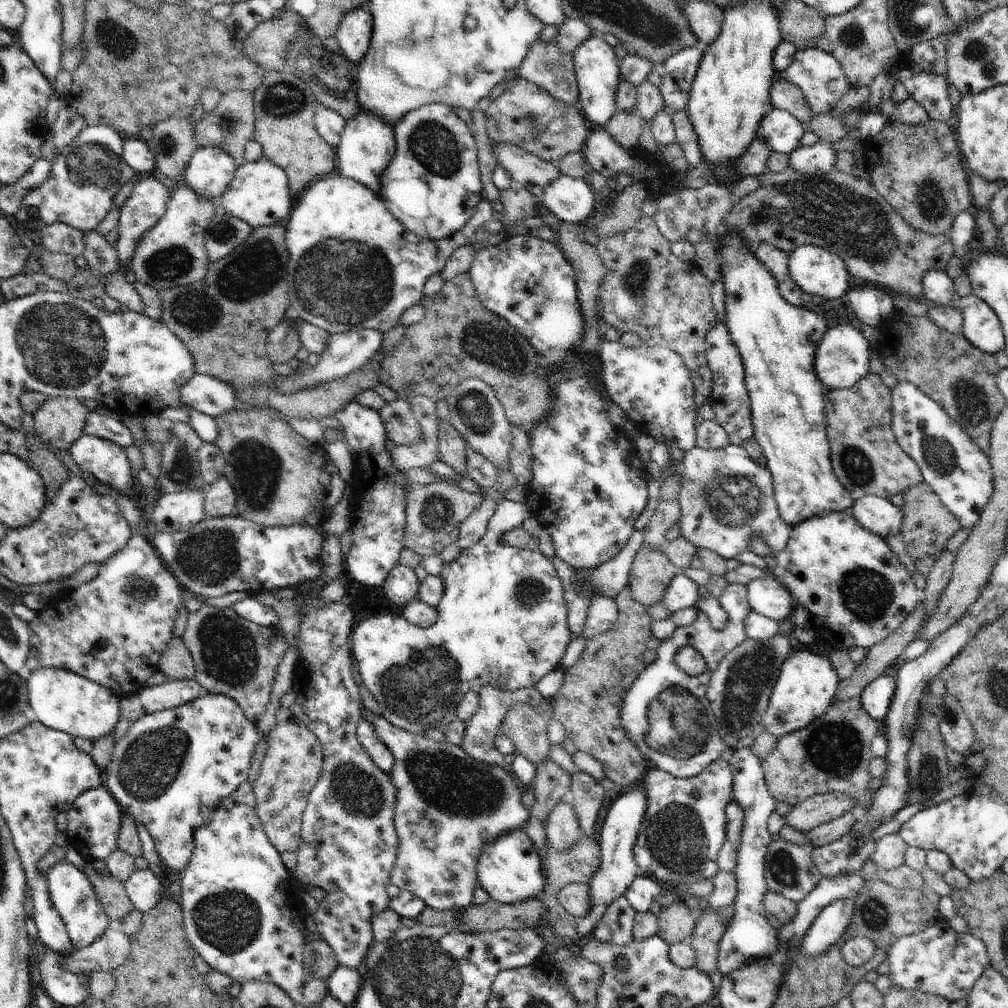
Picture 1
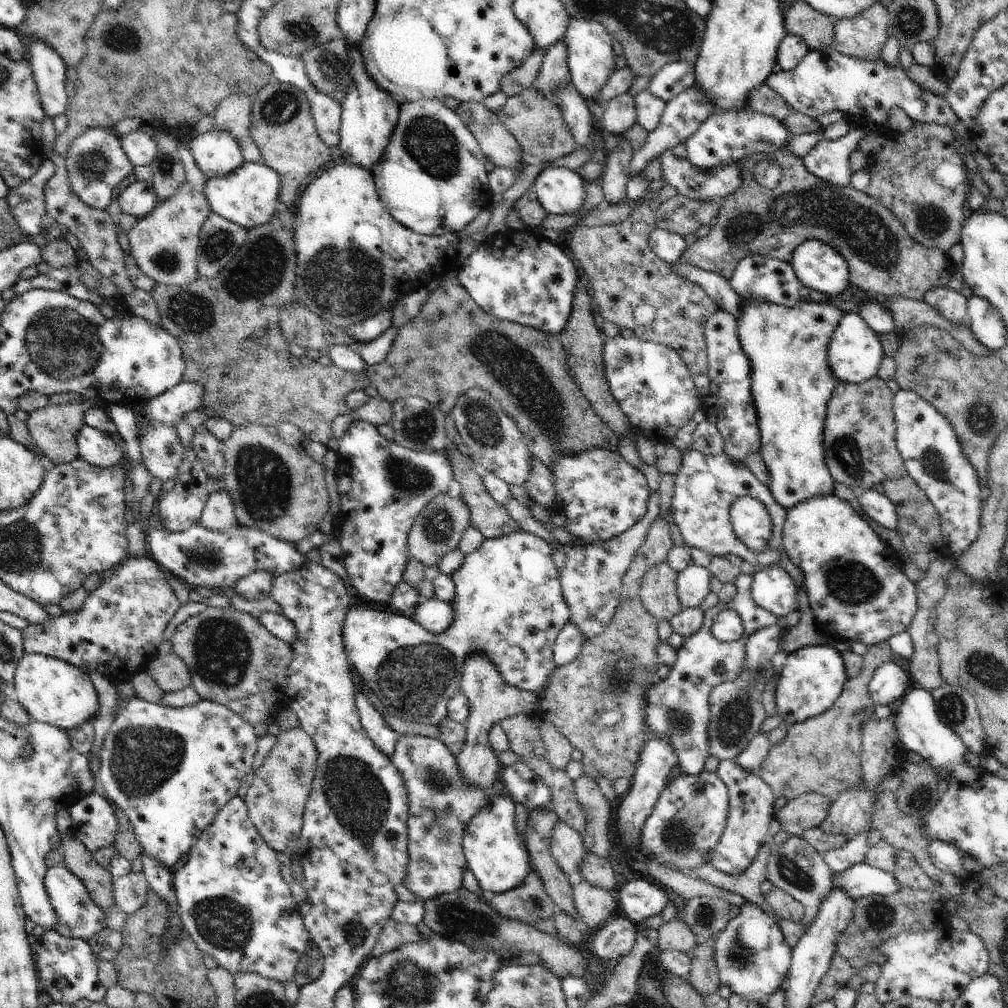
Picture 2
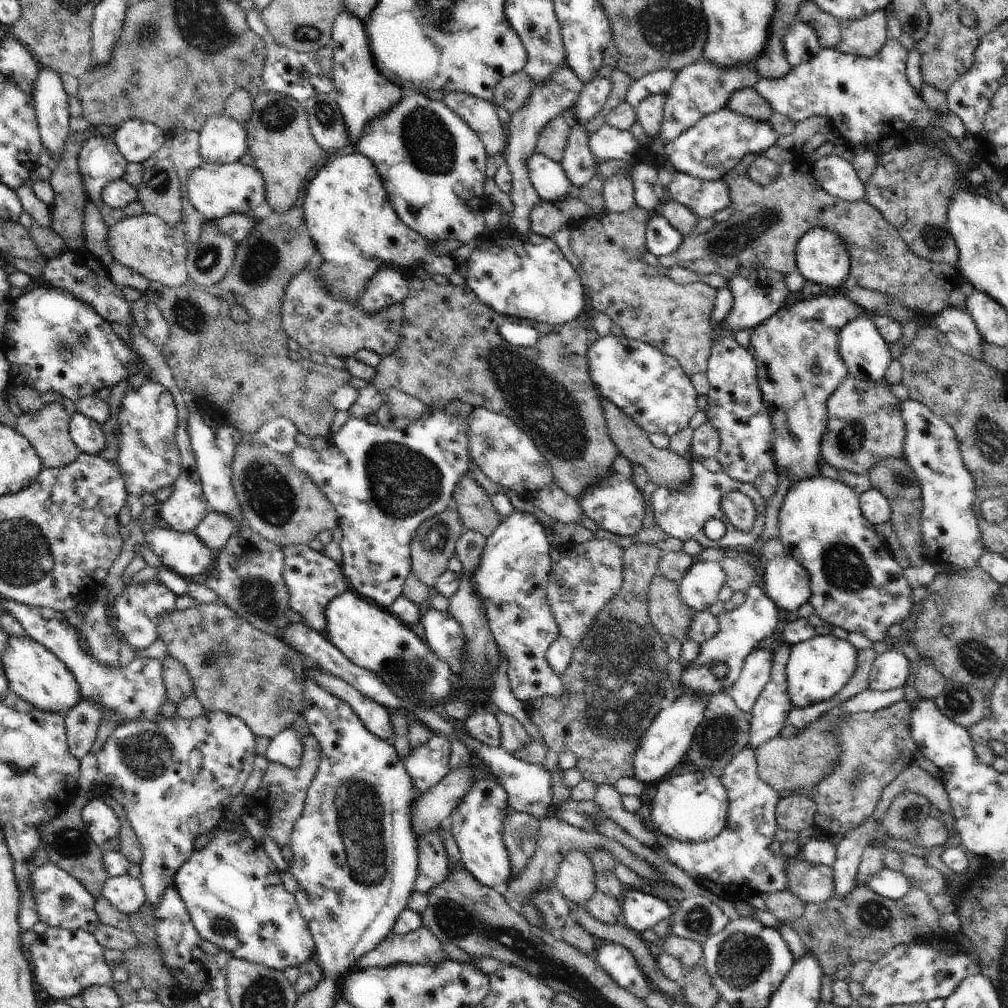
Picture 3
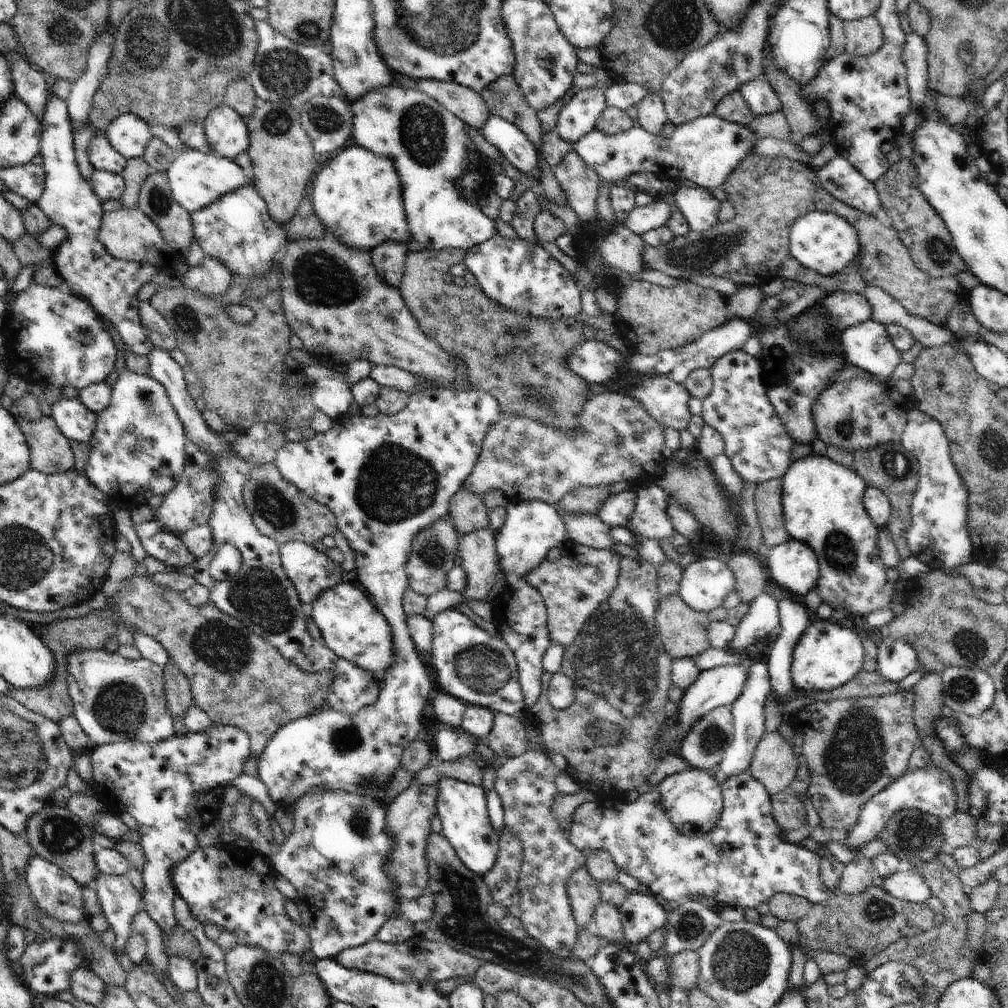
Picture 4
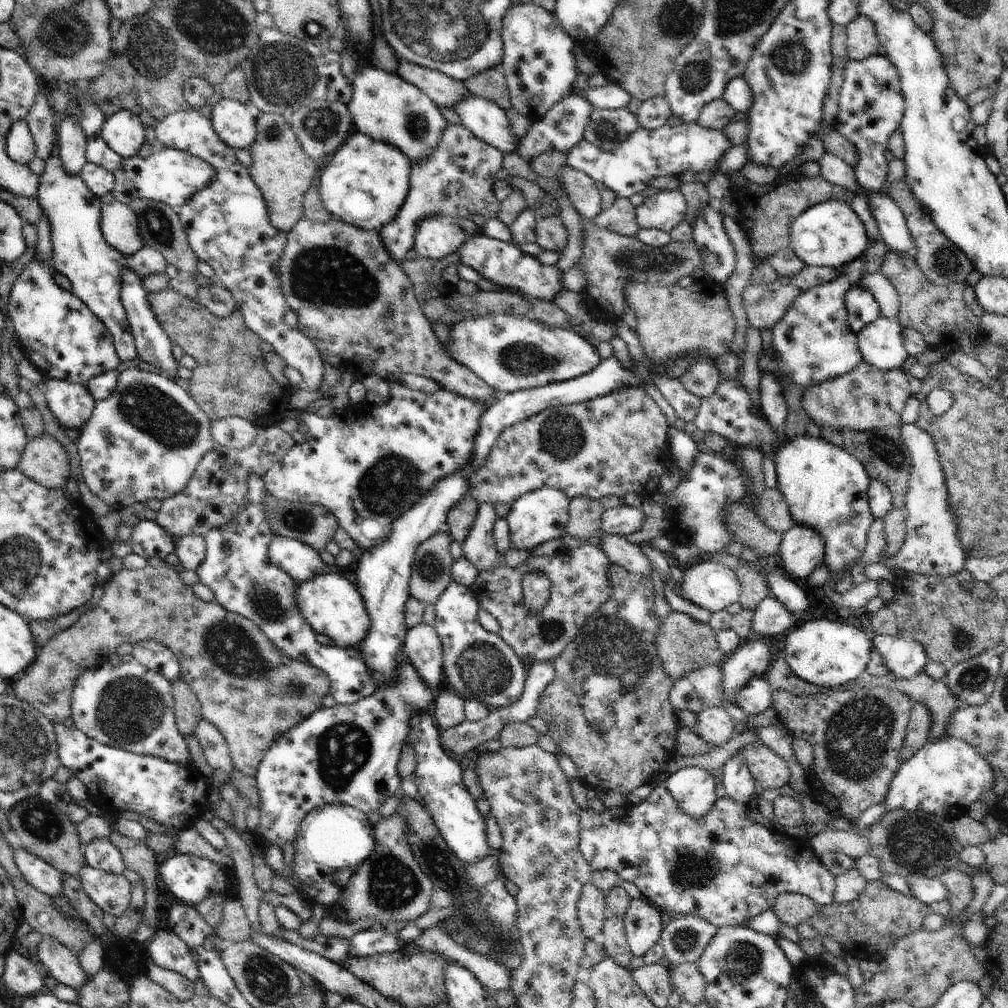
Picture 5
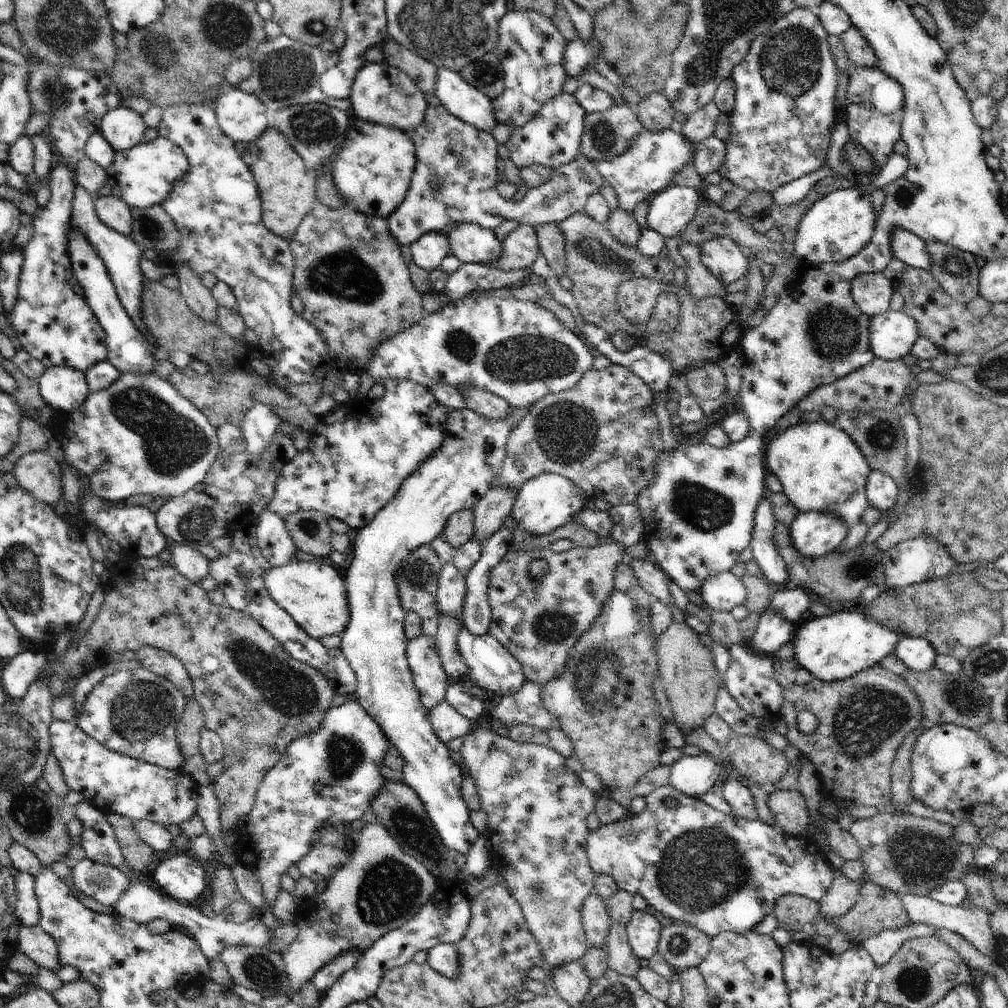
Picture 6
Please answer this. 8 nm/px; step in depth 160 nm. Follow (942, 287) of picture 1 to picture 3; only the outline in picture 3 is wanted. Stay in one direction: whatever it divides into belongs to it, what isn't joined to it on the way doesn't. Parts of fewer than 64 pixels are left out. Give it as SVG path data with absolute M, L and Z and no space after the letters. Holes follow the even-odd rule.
M946 305L936 316L933 324L950 341L950 344L962 352L982 360L983 349L981 338L975 320L971 314L963 308L954 305Z

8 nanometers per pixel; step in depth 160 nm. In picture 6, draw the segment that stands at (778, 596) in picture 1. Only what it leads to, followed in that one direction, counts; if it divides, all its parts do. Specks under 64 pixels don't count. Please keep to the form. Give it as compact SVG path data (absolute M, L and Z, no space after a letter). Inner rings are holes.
M798 513L789 526L794 548L806 558L817 559L832 553L849 532L846 520L826 513Z

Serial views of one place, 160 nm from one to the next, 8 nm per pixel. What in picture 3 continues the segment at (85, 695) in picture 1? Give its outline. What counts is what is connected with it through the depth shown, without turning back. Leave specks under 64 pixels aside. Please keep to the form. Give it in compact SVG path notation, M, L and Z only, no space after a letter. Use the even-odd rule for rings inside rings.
M27 635L9 636L9 646L4 650L2 660L10 690L36 709L65 717L82 700L80 685L72 671L39 642Z

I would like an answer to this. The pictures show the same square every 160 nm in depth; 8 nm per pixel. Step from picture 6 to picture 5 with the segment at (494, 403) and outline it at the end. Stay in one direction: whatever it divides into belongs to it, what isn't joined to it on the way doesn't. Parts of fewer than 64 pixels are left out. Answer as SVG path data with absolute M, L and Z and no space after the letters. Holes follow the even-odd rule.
M303 216L294 225L294 228L287 233L287 243L283 255L279 260L278 272L281 280L282 294L284 295L287 308L296 312L298 319L297 329L302 334L305 334L310 339L310 342L314 343L314 346L318 349L324 362L329 362L342 372L351 372L357 380L362 380L364 376L367 376L372 372L381 376L386 373L389 375L412 373L435 380L442 389L447 388L453 393L474 399L475 401L487 403L488 401L495 402L498 400L500 395L497 390L489 387L480 377L477 377L470 369L466 368L461 362L455 361L454 357L451 357L451 354L447 353L445 345L443 345L438 337L436 337L430 321L422 312L422 307L415 297L411 280L406 276L406 273L401 269L399 264L400 263L395 261L387 253L384 243L381 241L379 233L376 231L360 230L358 227L350 226L348 223L345 223L338 218L331 218L328 222L319 223L306 219Z

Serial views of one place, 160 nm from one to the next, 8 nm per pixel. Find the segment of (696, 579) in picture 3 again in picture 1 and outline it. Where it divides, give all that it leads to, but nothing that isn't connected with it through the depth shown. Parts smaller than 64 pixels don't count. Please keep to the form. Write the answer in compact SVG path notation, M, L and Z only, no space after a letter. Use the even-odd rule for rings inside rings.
M679 573L668 586L667 592L661 599L661 606L674 615L680 610L695 606L699 598L699 586L690 578Z

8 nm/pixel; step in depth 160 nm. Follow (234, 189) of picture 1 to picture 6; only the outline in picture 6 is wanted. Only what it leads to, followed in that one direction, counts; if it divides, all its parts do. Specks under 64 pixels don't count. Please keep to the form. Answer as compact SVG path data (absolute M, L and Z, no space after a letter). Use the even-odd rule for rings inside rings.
M159 136L151 142L140 142L130 150L116 151L114 162L107 169L108 183L112 185L112 194L126 201L130 208L140 207L145 209L152 205L161 205L171 193L175 182L178 179L183 179L188 174L190 167L186 153L170 139Z

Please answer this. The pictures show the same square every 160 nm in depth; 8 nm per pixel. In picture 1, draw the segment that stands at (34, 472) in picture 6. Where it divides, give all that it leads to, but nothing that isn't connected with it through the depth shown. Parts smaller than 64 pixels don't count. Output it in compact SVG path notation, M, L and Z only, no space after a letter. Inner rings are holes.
M48 397L33 415L33 431L48 446L57 450L70 450L83 434L90 412L77 399Z

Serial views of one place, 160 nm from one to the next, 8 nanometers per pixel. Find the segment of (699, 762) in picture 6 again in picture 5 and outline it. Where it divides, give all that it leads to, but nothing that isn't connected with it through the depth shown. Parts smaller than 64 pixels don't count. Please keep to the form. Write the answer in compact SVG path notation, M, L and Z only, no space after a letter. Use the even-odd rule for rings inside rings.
M687 766L670 774L662 786L668 789L680 810L698 821L705 818L719 799L716 795L718 780L712 771Z

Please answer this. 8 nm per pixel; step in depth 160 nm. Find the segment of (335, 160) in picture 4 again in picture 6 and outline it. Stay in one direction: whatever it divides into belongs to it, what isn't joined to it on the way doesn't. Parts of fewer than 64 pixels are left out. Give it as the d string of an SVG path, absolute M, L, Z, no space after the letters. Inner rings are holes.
M360 119L346 132L331 170L338 195L365 215L389 217L408 194L416 166L415 144L408 133Z

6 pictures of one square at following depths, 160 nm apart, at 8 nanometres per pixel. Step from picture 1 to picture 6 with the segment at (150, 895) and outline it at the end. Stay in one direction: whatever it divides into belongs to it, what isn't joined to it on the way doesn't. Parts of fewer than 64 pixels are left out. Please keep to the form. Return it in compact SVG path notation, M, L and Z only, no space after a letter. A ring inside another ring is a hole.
M88 857L74 866L72 874L78 890L99 903L114 908L131 882L118 868L94 862Z

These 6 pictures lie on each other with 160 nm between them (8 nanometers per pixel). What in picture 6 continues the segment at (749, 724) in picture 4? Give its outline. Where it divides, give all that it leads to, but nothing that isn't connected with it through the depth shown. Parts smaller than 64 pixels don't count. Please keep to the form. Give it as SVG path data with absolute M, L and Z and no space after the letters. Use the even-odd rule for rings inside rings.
M723 778L720 782L724 790L720 796L732 807L736 817L742 817L748 821L756 821L759 819L756 813L756 805L750 788L740 779Z

